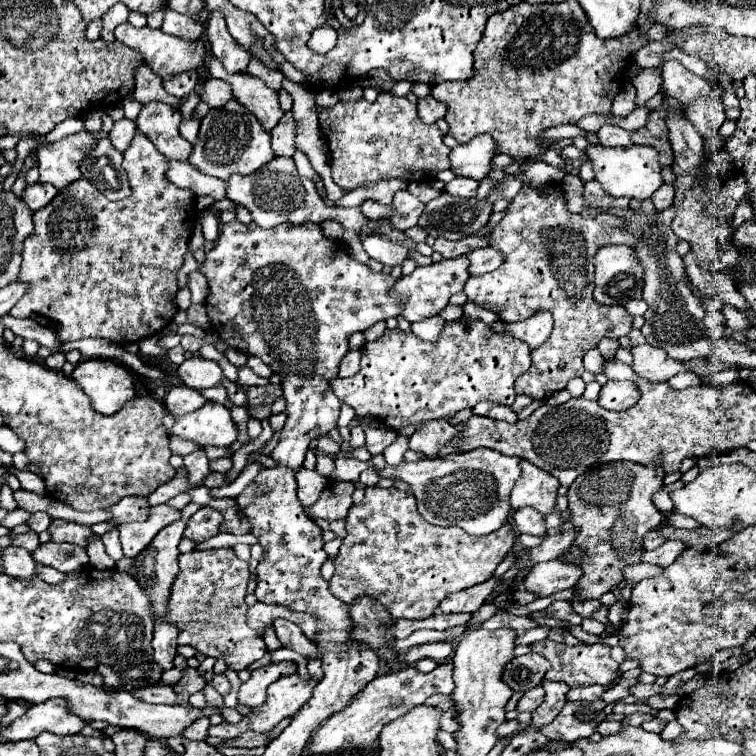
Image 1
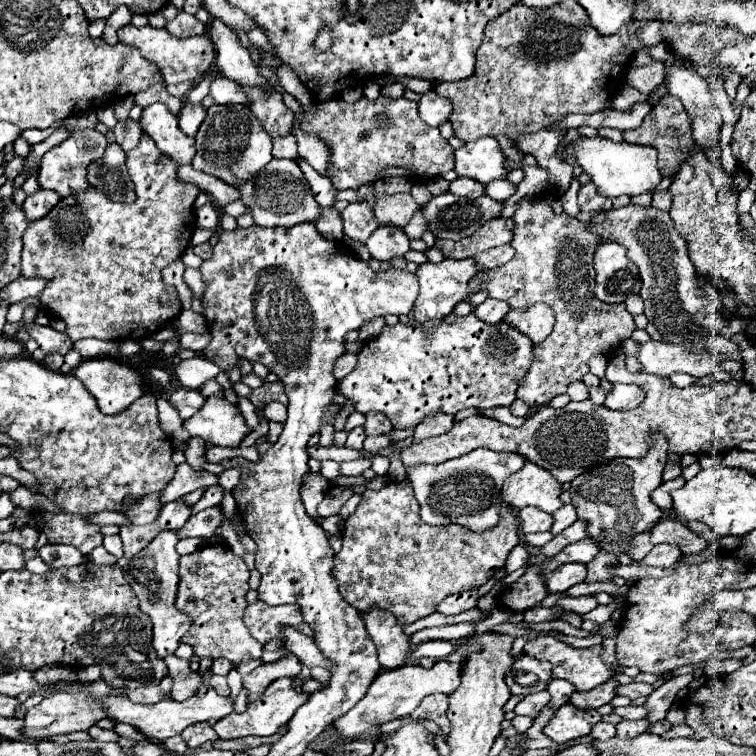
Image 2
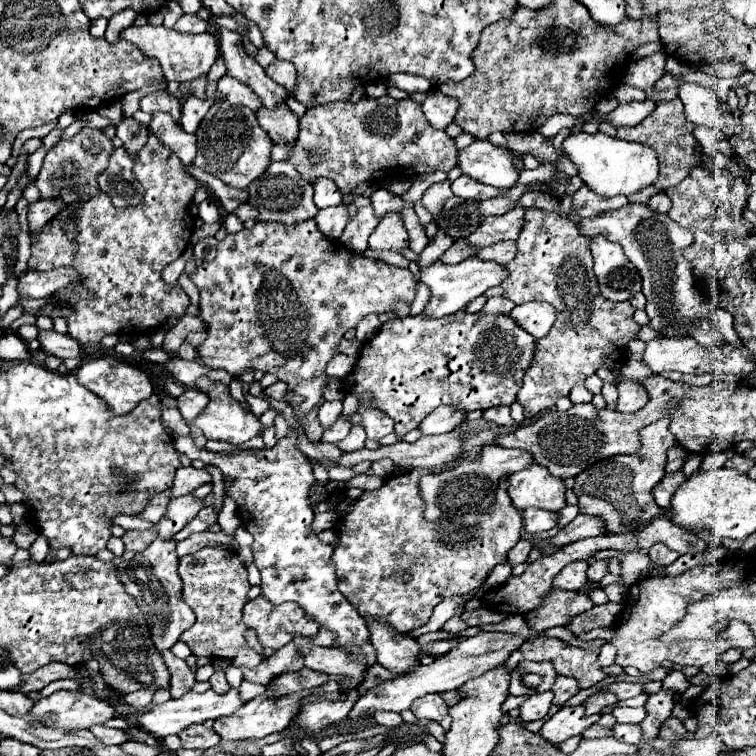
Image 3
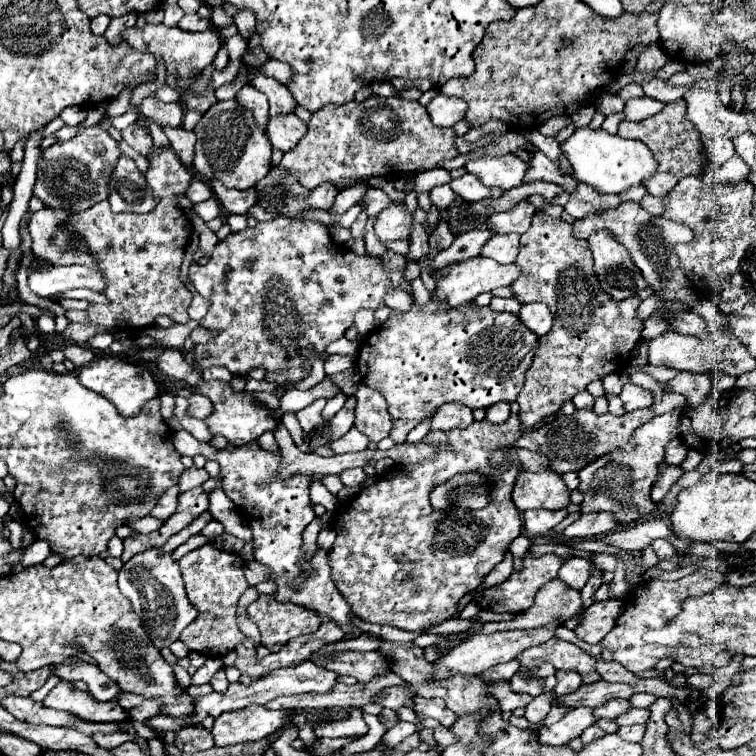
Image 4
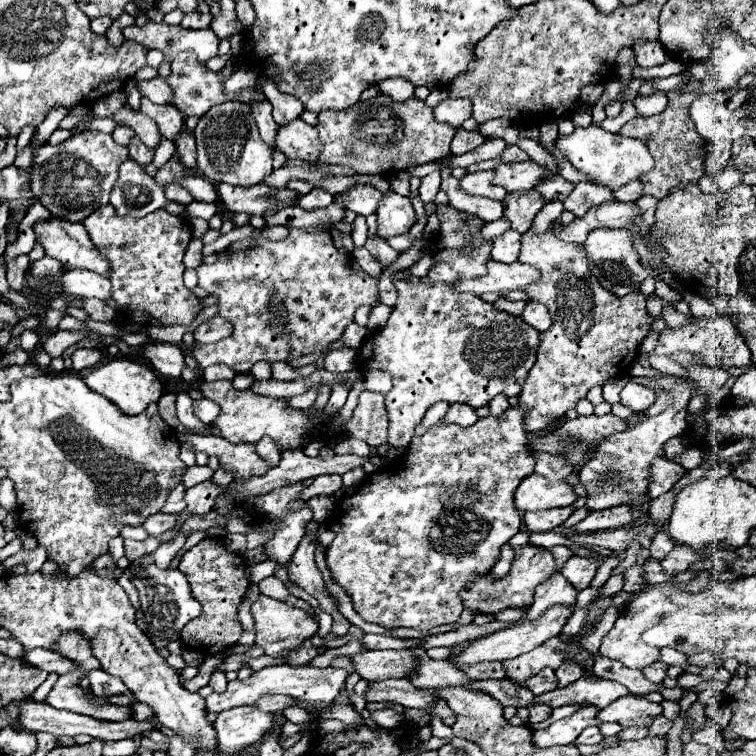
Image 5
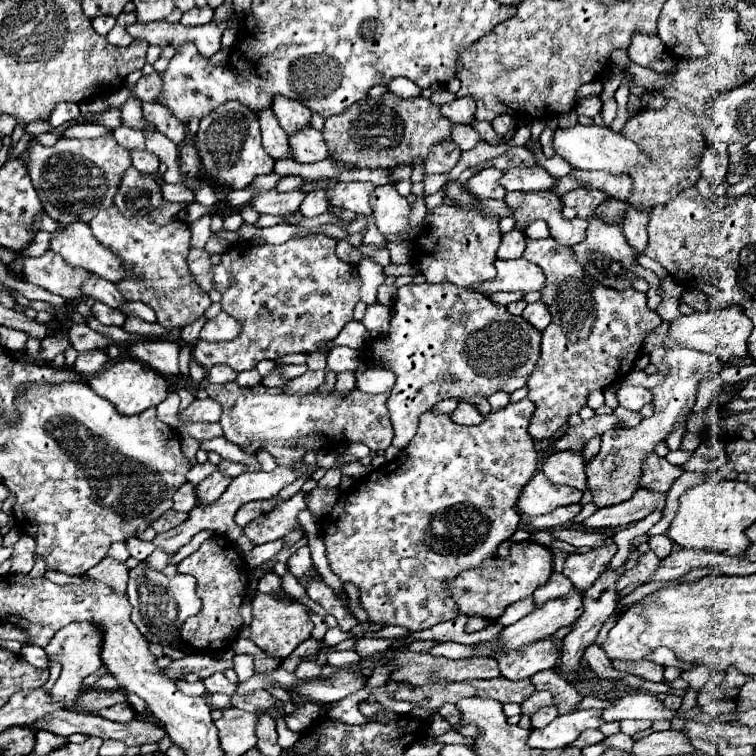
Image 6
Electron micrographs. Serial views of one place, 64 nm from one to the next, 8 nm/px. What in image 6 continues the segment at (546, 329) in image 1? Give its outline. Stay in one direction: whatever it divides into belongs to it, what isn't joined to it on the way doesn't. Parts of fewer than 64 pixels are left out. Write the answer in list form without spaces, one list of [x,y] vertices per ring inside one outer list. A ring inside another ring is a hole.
[[[534,302],[534,304],[528,304],[526,310],[522,312],[522,318],[528,320],[536,330],[544,330],[548,324],[550,324],[550,312],[548,308],[544,306],[544,302]]]

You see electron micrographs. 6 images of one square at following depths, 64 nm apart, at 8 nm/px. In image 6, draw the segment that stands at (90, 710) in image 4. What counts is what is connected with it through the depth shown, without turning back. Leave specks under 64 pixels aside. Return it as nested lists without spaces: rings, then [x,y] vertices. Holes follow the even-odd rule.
[[[78,622],[78,624],[68,624],[60,632],[56,632],[52,642],[44,648],[52,660],[62,664],[62,674],[60,674],[60,678],[56,680],[56,684],[50,692],[50,698],[52,698],[54,704],[60,704],[62,708],[76,710],[80,694],[82,694],[82,680],[88,674],[94,674],[102,664],[100,642],[102,642],[102,634],[100,634],[98,628],[94,628],[88,622]],[[124,702],[108,708],[102,708],[98,712],[98,716],[106,718],[106,720],[112,720],[112,722],[128,722],[128,720],[132,720],[136,716],[136,712],[128,702]]]

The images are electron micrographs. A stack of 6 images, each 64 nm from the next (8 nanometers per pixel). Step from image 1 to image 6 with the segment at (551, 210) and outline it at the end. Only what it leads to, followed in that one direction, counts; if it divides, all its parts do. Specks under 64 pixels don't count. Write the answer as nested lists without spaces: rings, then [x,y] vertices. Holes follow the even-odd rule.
[[[526,236],[526,250],[524,250],[522,258],[538,264],[544,270],[546,286],[540,290],[540,294],[542,294],[540,300],[552,312],[552,321],[542,332],[540,358],[536,362],[534,372],[528,378],[528,384],[526,384],[528,386],[526,398],[530,398],[532,404],[536,406],[528,432],[532,438],[542,440],[542,438],[556,436],[556,432],[568,422],[568,416],[578,412],[586,404],[590,390],[608,388],[610,384],[624,380],[630,374],[630,370],[638,358],[638,352],[644,344],[644,338],[662,320],[656,312],[652,312],[646,306],[644,292],[638,292],[634,288],[630,288],[626,292],[616,292],[612,288],[604,288],[600,282],[592,280],[584,272],[582,264],[576,260],[576,254],[570,246],[562,246],[560,242],[556,242],[552,238],[532,240]]]

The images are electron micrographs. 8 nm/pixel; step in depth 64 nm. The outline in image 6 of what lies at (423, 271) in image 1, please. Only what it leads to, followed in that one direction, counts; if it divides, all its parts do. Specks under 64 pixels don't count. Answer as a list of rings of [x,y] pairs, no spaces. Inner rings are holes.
[[[518,258],[518,260],[496,260],[496,278],[476,284],[476,292],[488,296],[492,292],[532,292],[544,286],[542,268]]]

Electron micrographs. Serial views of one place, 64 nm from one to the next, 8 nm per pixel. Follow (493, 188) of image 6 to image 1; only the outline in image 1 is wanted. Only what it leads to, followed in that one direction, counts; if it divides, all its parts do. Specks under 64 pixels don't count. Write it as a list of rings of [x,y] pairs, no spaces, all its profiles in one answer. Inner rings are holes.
[[[454,178],[444,186],[444,192],[450,196],[460,196],[460,198],[474,198],[476,196],[478,182],[472,178]]]

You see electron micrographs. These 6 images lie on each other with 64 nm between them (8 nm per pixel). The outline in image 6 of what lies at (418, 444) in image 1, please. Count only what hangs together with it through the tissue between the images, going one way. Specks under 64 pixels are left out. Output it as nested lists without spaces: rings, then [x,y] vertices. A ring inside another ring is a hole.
[[[460,402],[458,408],[450,414],[450,418],[456,422],[456,424],[480,424],[480,420],[484,420],[484,416],[480,416],[480,412],[476,410],[474,404],[466,404],[466,402]]]

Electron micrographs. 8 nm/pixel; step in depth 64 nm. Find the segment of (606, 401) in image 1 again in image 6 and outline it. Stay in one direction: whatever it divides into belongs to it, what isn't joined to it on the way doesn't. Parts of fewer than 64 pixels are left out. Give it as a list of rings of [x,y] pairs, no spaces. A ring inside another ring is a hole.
[[[620,386],[616,396],[620,406],[634,412],[640,412],[646,404],[652,404],[652,392],[642,386]]]

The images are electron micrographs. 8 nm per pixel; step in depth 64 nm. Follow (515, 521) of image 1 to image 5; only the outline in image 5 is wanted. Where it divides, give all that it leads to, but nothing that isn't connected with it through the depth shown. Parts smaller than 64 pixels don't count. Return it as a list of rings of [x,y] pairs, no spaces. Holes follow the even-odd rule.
[[[570,506],[542,510],[542,512],[526,512],[524,524],[526,524],[528,532],[548,532],[548,530],[558,528],[572,512],[574,512],[574,508],[570,508]]]

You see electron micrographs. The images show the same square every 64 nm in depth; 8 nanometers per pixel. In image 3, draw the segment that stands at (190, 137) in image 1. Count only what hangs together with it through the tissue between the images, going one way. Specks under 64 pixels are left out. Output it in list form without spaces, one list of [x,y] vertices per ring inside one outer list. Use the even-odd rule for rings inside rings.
[[[188,96],[188,100],[186,100],[184,106],[182,106],[180,126],[182,126],[186,132],[194,134],[196,128],[198,128],[198,124],[200,124],[202,118],[206,116],[206,112],[208,112],[210,106],[212,106],[212,100],[200,100],[200,98],[196,98],[196,96]]]

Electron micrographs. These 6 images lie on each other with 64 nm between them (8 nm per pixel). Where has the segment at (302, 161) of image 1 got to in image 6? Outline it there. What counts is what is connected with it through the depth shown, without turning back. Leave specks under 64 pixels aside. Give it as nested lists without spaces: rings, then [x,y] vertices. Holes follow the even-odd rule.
[[[318,188],[318,190],[312,190],[312,192],[306,194],[306,198],[300,206],[300,212],[308,218],[314,218],[314,216],[326,212],[328,208],[330,208],[330,202],[326,198],[326,192],[322,188]]]

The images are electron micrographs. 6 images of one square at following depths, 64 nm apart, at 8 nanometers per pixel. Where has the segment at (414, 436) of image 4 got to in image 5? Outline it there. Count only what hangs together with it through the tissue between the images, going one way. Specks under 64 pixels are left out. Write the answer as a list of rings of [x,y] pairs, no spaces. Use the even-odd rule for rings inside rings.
[[[442,401],[431,406],[427,410],[421,424],[415,429],[414,436],[422,436],[432,425],[437,423],[441,417],[444,417],[449,405],[449,403]]]

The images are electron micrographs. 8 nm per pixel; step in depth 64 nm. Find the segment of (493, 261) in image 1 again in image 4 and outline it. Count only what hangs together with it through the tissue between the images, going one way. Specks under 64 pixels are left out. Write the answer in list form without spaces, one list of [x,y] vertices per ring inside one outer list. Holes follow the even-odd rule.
[[[508,234],[508,236],[494,236],[482,246],[482,256],[492,258],[500,264],[512,264],[518,256],[518,234]]]

